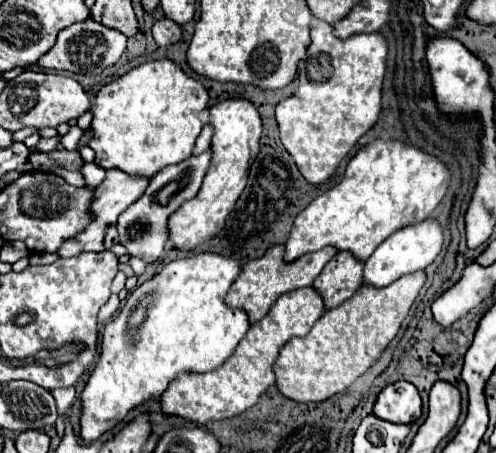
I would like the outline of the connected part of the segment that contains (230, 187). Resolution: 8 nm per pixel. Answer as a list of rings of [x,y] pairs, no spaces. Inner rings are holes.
[[[226,99],[210,107],[208,123],[212,127],[212,161],[204,175],[202,187],[190,201],[184,201],[184,207],[174,211],[168,217],[168,233],[170,241],[176,249],[190,251],[196,245],[212,239],[216,233],[222,231],[226,217],[236,205],[242,189],[246,187],[248,167],[258,155],[260,135],[262,135],[262,119],[256,107],[246,99]]]

